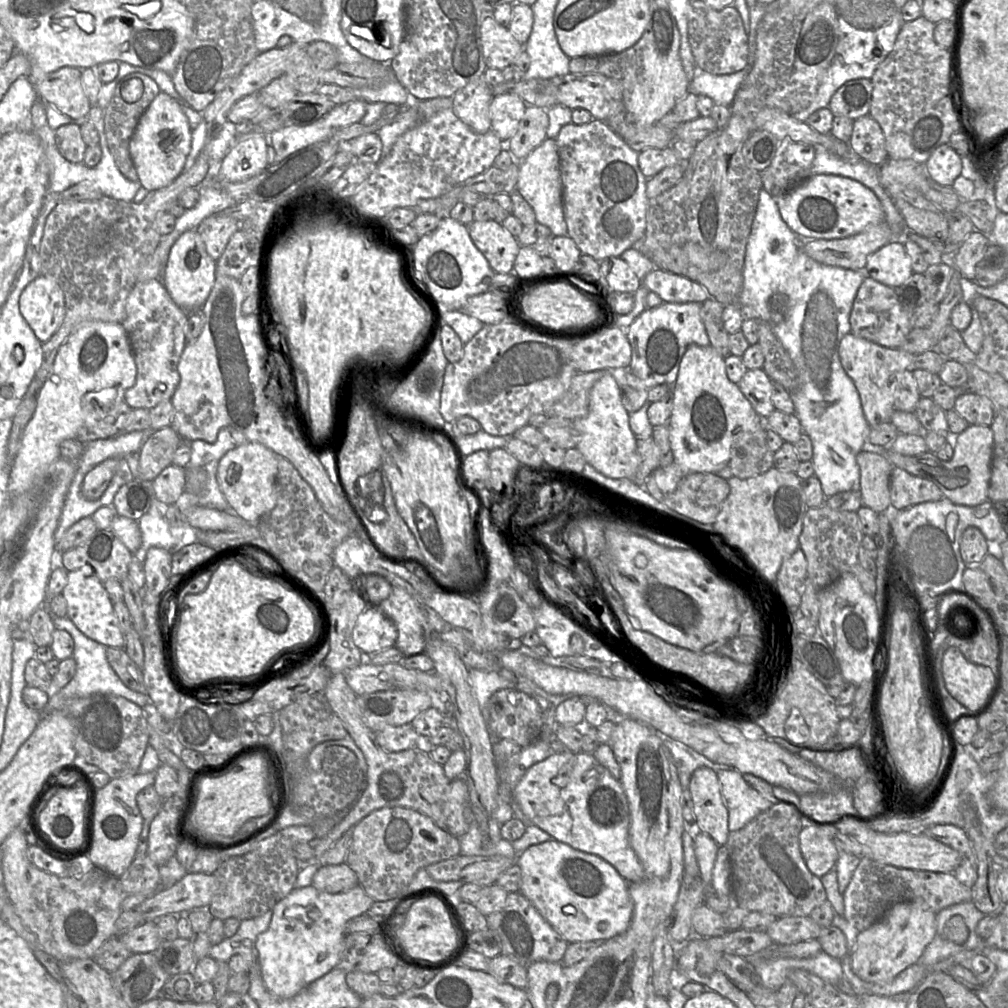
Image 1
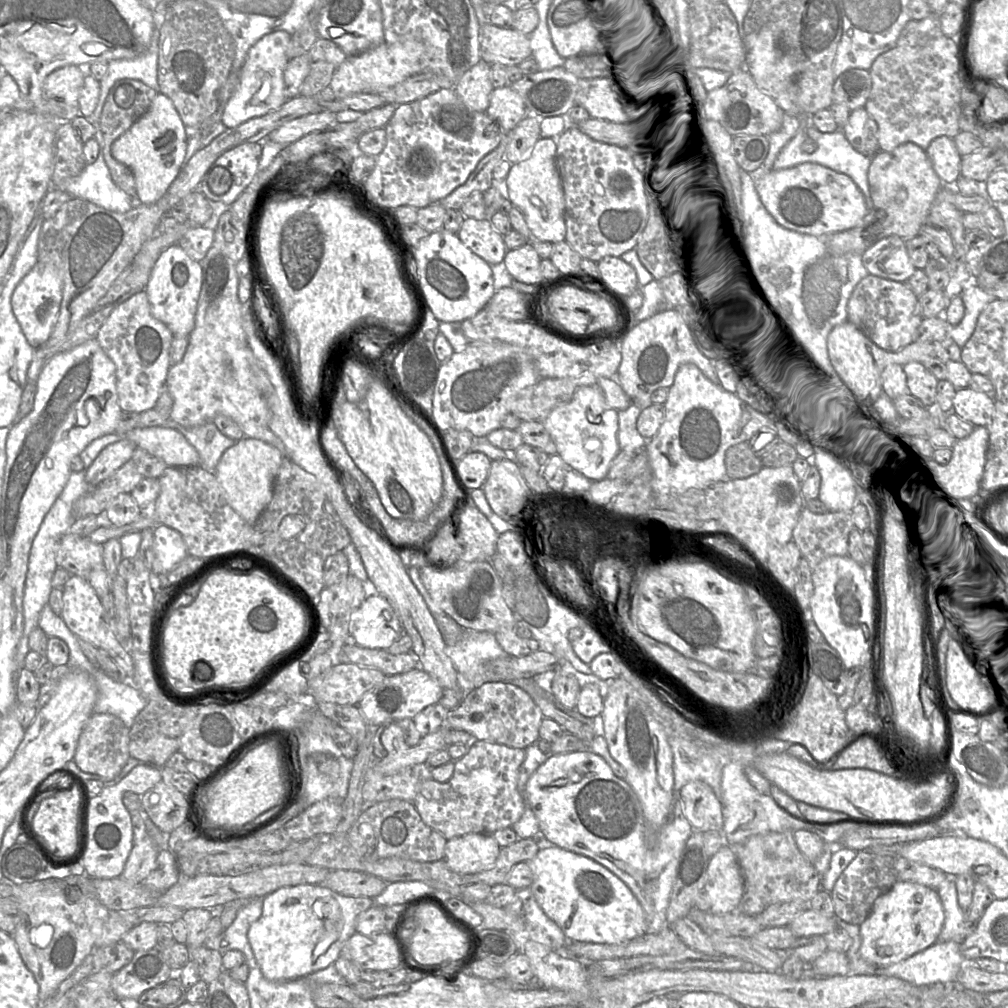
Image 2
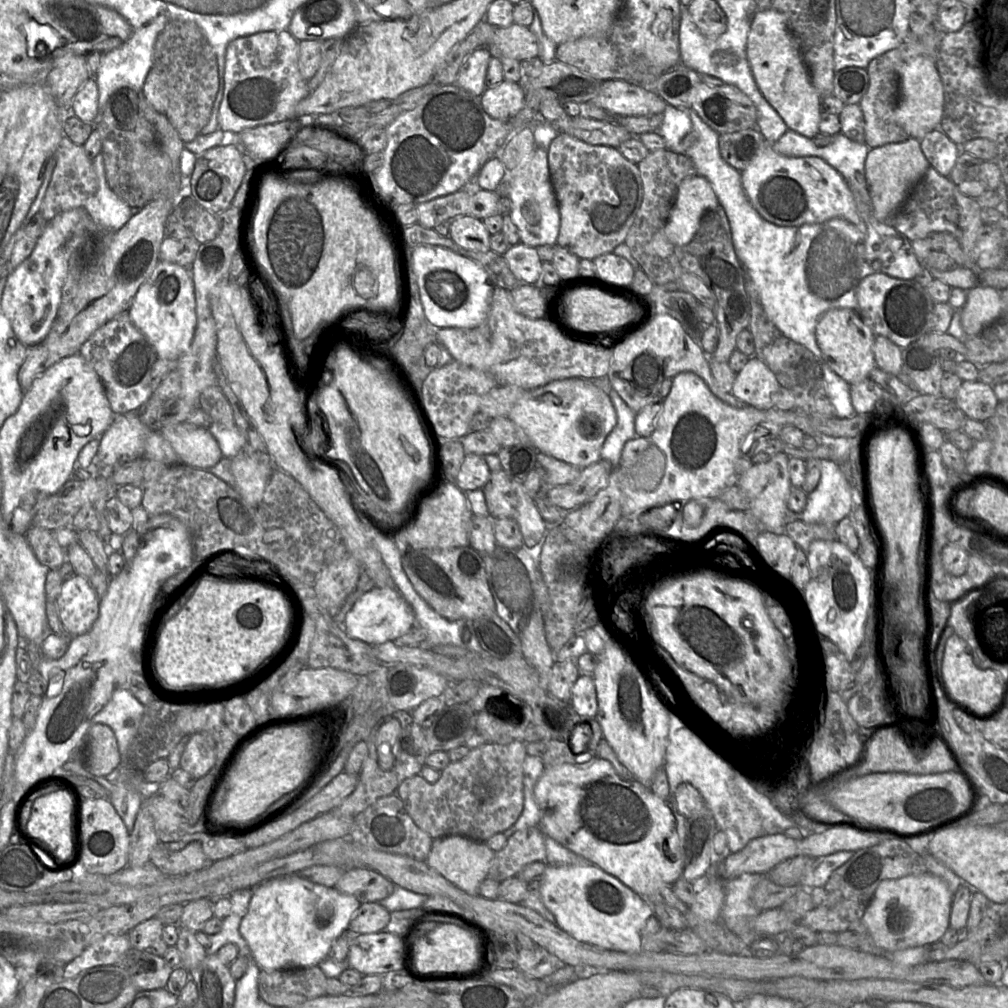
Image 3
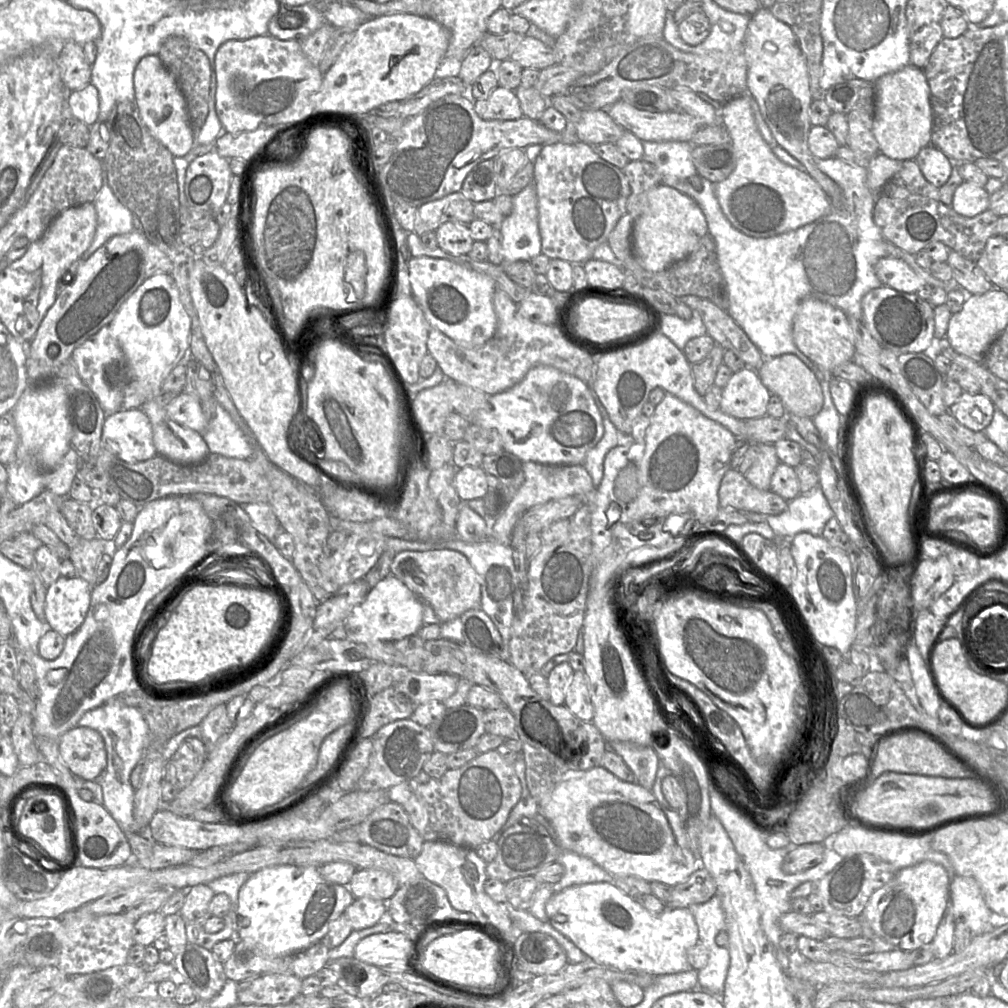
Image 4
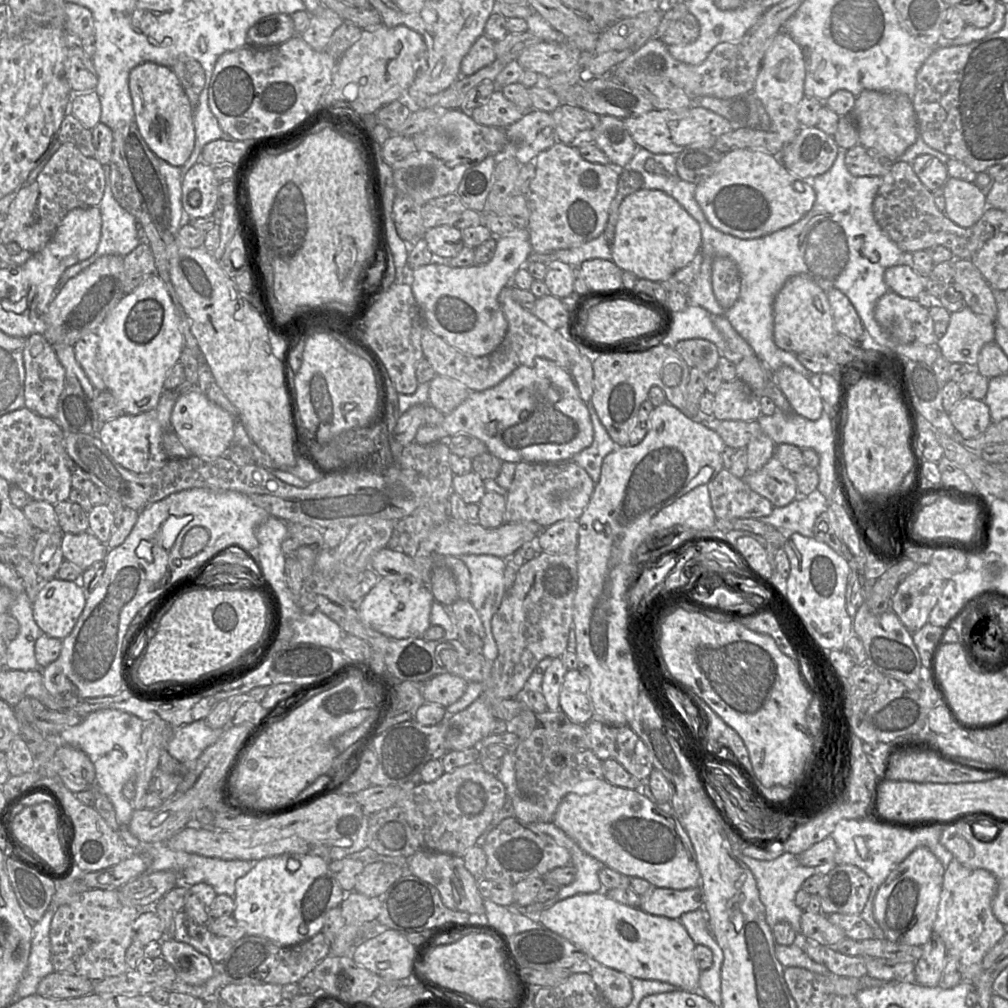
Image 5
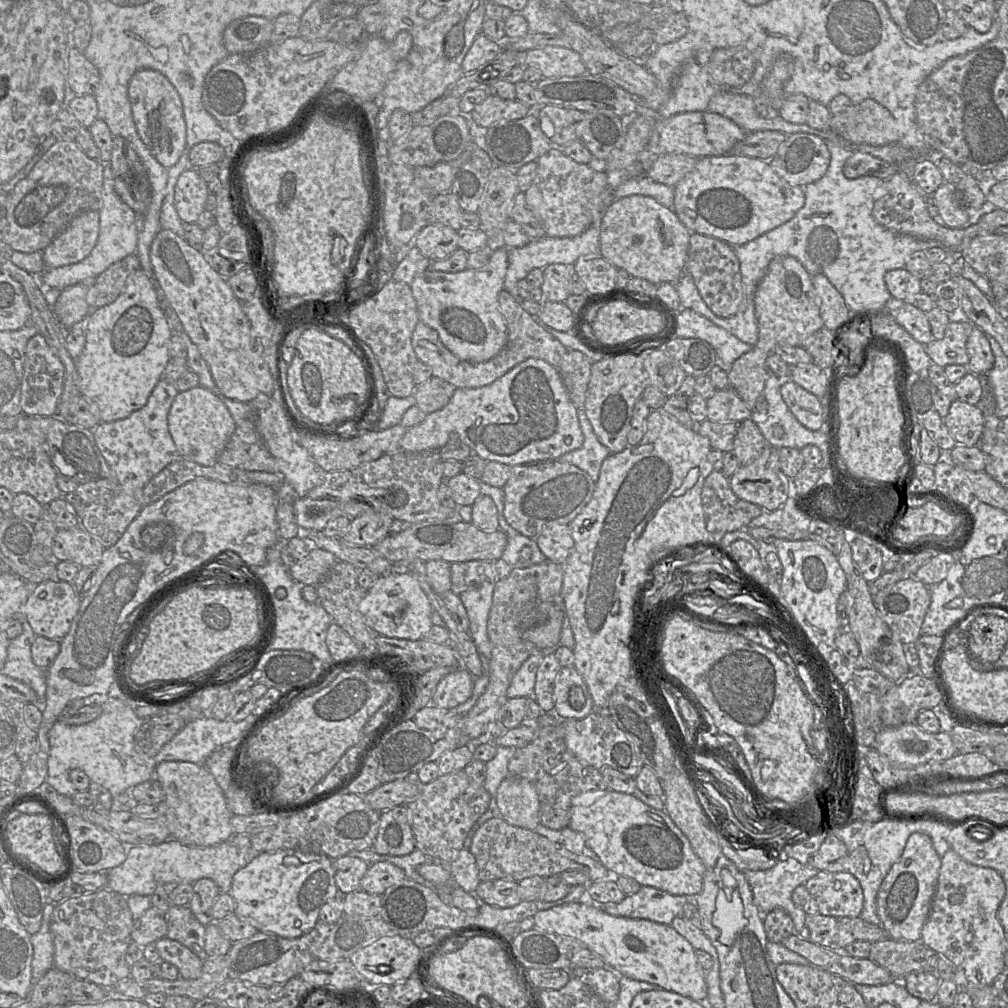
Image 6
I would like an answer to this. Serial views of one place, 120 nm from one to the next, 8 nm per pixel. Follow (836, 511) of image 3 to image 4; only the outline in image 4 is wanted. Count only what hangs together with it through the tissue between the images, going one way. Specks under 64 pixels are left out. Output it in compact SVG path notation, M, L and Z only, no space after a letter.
M818 484L807 493L800 493L796 498L788 502L788 507L779 515L767 517L767 523L777 536L795 536L801 532L807 532L813 536L822 536L826 523L834 516L823 491Z

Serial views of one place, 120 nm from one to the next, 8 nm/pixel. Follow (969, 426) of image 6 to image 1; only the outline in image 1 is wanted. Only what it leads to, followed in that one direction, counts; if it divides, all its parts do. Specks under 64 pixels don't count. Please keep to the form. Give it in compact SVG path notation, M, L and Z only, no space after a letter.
M975 393L958 395L954 410L962 416L969 425L990 426L995 417L991 401Z

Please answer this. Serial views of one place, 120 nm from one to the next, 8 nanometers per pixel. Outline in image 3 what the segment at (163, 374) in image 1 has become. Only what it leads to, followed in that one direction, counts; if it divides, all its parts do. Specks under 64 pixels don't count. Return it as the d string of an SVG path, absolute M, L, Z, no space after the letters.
M127 311L102 327L81 346L79 353L99 376L115 416L136 412L153 395L151 372L159 359L150 341L134 326Z

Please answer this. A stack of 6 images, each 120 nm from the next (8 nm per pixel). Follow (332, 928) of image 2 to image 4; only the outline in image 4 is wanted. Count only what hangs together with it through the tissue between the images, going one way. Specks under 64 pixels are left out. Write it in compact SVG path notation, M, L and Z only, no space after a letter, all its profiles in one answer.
M266 867L251 874L239 891L237 939L255 946L267 957L287 957L320 942L330 923L353 901L347 886L325 880L318 867Z

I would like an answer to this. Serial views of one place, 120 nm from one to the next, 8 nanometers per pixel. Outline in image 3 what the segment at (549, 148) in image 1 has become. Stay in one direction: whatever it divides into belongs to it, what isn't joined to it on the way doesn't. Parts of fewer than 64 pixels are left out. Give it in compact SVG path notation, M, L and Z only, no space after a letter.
M536 147L533 153L509 173L510 217L518 229L520 243L530 247L555 245L560 228L560 215L550 181L547 149Z

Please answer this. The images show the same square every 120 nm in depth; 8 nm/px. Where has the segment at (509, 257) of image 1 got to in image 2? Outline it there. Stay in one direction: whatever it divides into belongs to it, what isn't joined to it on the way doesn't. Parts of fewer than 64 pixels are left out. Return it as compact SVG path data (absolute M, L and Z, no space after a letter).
M466 217L457 235L466 247L490 265L501 264L507 251L510 251L504 243L503 236L495 230L489 219Z

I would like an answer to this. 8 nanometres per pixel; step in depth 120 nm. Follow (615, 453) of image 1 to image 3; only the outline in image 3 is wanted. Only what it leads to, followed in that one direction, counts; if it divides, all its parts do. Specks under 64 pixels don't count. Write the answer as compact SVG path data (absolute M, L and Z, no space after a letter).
M565 378L527 389L508 416L520 426L538 452L585 468L601 460L605 439L617 423L610 397L586 378Z

